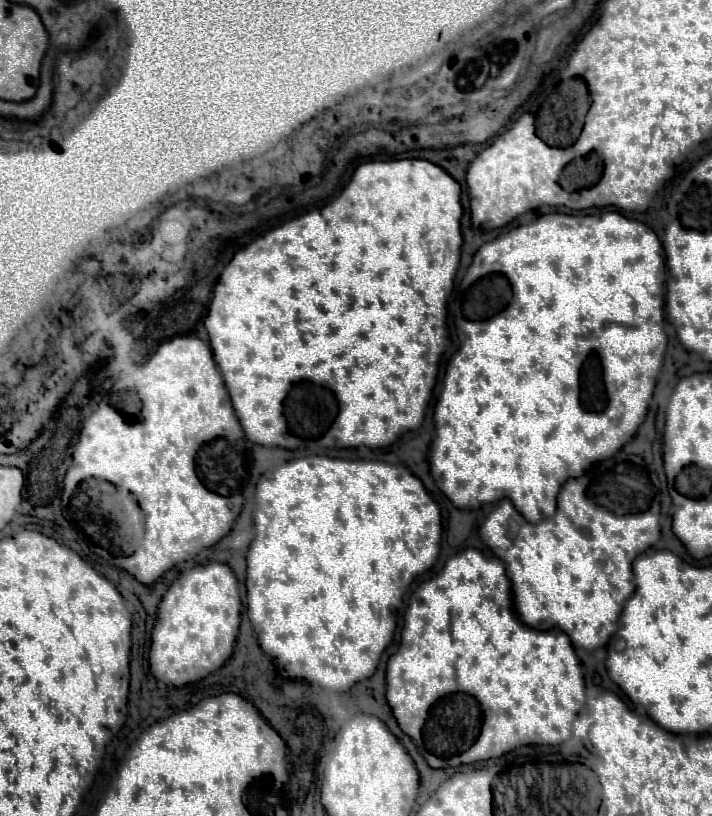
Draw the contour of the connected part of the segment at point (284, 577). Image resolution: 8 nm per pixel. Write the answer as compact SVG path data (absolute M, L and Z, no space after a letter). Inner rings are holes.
M313 455L267 471L257 481L255 487L255 537L245 555L247 559L245 587L247 587L247 613L253 631L259 637L261 649L275 661L283 679L317 683L325 689L343 693L349 691L355 683L371 677L375 673L381 653L393 639L395 613L403 601L403 593L417 573L427 571L435 563L439 553L439 539L441 539L441 511L437 503L427 495L421 481L409 473L409 469L377 461L343 461Z

